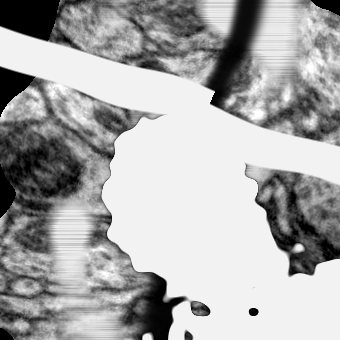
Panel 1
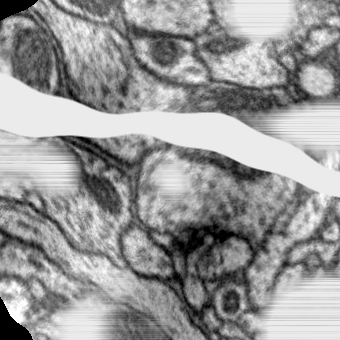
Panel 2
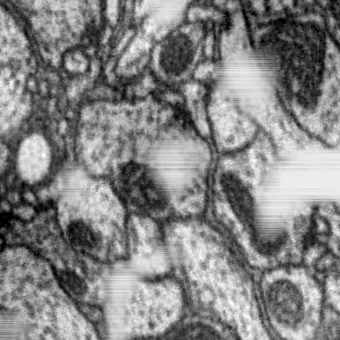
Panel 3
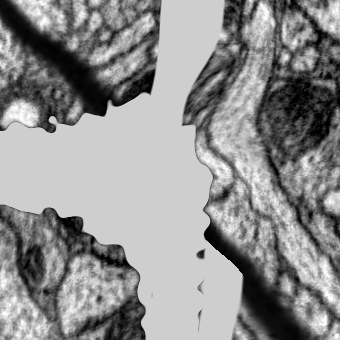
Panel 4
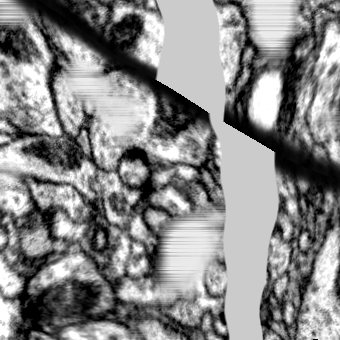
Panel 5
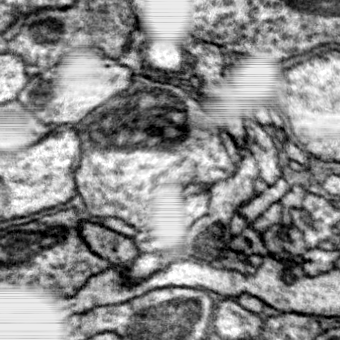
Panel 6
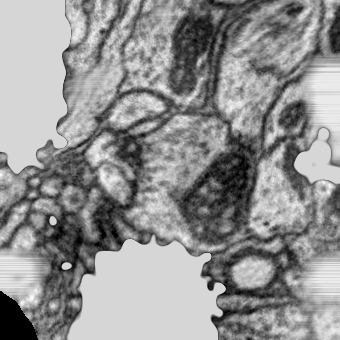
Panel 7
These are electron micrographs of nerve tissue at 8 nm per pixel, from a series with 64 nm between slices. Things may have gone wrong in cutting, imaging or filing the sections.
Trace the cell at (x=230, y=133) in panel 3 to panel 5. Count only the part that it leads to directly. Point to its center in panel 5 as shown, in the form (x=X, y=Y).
(x=69, y=104)

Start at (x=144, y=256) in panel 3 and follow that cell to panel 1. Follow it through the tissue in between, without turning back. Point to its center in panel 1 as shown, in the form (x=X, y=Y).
(x=105, y=127)

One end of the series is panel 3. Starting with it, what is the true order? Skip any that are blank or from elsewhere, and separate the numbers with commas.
3, 4, 2, 7, 6, 1, 5

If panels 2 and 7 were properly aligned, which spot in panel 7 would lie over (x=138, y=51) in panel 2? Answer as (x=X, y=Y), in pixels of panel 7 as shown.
(x=291, y=91)

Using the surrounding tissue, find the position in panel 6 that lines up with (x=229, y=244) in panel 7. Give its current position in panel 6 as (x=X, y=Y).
(x=160, y=83)

